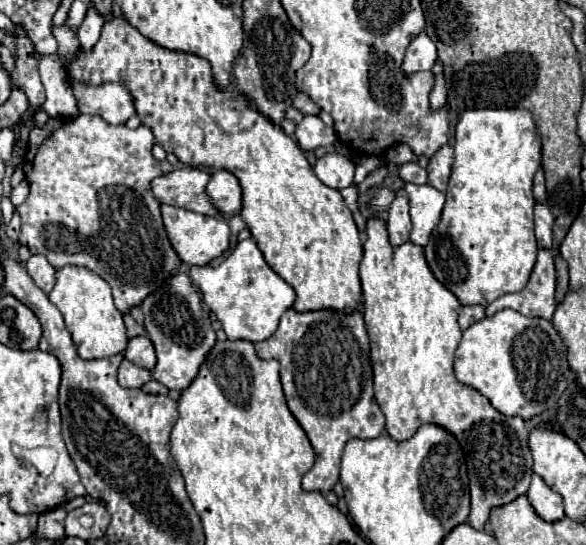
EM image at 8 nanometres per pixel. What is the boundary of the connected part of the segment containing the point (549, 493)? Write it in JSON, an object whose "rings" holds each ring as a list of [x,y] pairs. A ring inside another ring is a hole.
{"rings":[[[533,475],[527,497],[529,497],[533,509],[539,513],[539,517],[543,517],[545,521],[559,521],[565,517],[561,495],[557,495],[553,489],[549,489],[547,483],[539,475]]]}

